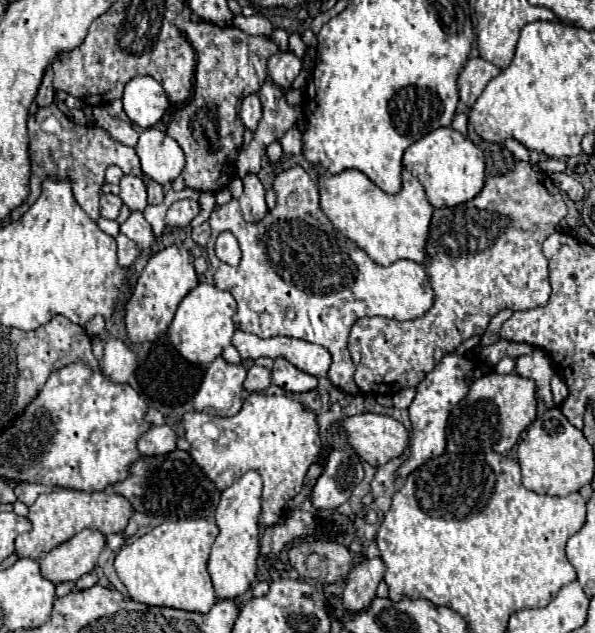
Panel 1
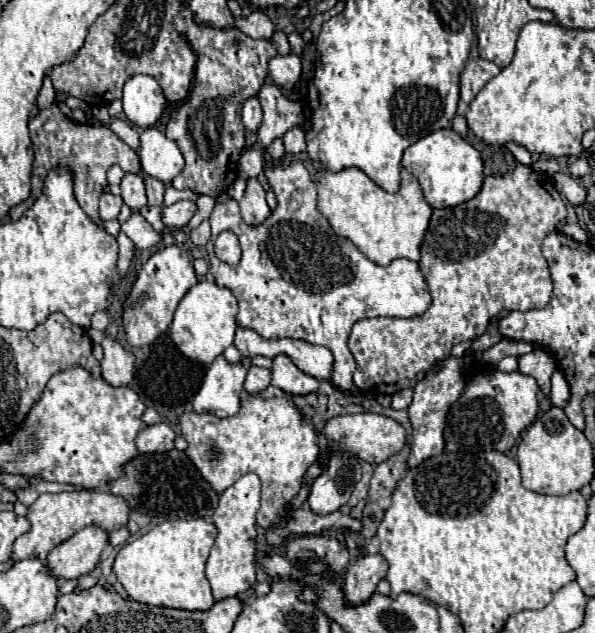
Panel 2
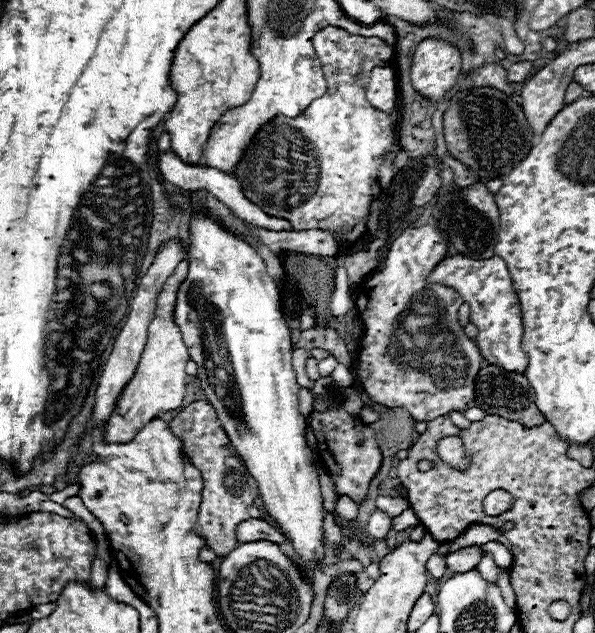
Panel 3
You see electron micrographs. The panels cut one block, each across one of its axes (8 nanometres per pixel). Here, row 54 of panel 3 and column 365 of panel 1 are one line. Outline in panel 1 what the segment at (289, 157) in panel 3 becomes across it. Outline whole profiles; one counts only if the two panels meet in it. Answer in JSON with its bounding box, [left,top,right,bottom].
[348,162,566,395]

